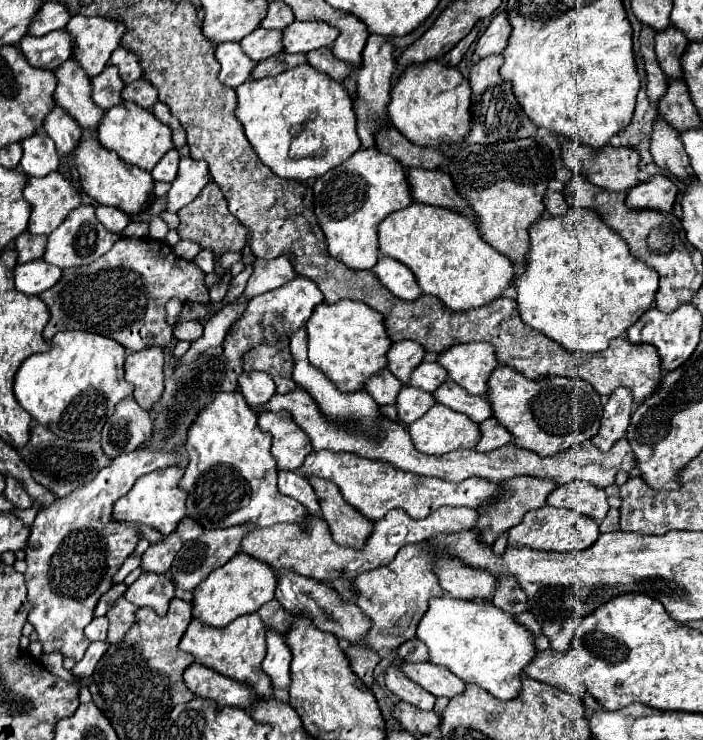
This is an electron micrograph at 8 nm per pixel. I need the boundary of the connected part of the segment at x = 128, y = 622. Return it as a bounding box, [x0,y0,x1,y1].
[108,597,136,643]

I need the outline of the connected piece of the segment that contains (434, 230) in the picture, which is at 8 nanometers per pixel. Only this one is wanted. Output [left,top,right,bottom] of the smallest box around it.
[378,203,514,311]

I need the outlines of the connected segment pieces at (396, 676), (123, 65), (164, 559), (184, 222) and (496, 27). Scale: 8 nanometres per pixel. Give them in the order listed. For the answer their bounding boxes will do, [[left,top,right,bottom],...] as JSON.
[[384,665,436,711],[110,47,142,85],[142,533,184,573],[178,181,248,261],[476,11,512,57]]

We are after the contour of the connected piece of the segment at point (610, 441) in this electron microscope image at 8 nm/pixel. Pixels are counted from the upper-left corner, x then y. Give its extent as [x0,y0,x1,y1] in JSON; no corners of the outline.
[592,387,632,451]

